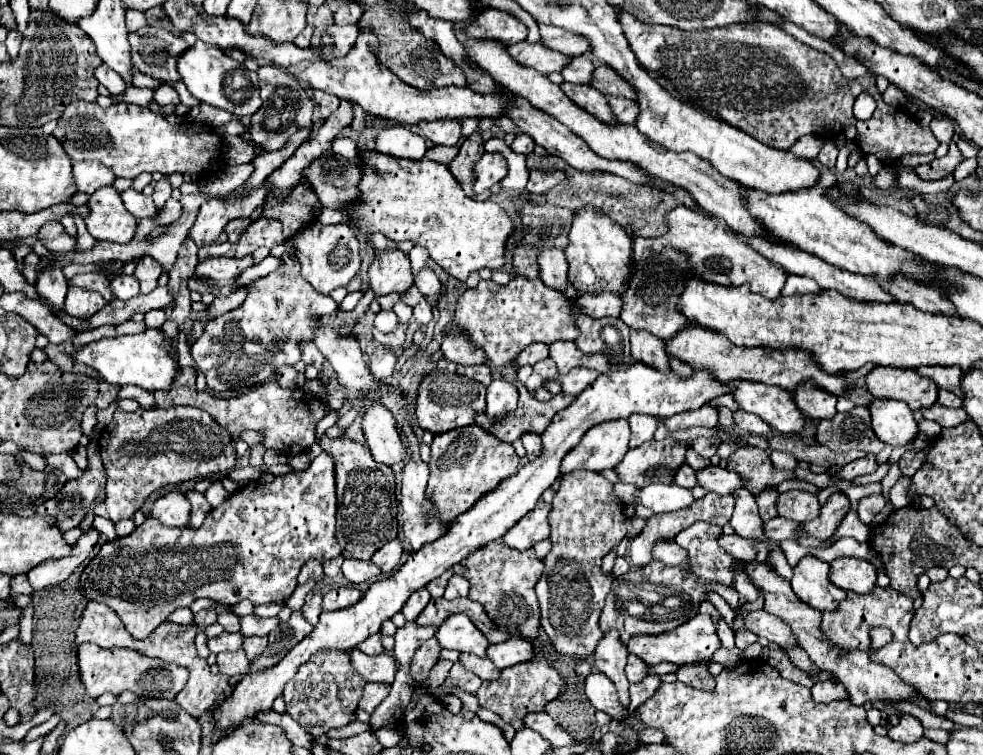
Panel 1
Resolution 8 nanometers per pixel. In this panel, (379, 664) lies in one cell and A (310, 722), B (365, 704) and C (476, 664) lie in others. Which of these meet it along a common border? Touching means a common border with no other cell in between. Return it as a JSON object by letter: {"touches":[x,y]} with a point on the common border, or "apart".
{"A":{"touches":[353,667]},"B":{"touches":[378,682]},"C":"apart"}

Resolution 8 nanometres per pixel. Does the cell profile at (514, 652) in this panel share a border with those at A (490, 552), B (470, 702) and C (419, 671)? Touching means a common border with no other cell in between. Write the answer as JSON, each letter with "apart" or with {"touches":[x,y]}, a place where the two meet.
{"A":{"touches":[522,638]},"B":"apart","C":"apart"}

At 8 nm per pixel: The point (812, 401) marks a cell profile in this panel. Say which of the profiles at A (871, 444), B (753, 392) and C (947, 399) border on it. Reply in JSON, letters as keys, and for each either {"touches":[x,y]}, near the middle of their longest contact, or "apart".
{"A":{"touches":[827,418]},"B":{"touches":[797,406]},"C":"apart"}

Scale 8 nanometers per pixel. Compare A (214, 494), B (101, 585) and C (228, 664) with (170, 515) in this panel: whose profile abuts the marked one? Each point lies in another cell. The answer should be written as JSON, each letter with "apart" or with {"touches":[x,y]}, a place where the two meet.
{"A":"apart","B":{"touches":[165,524]},"C":"apart"}

